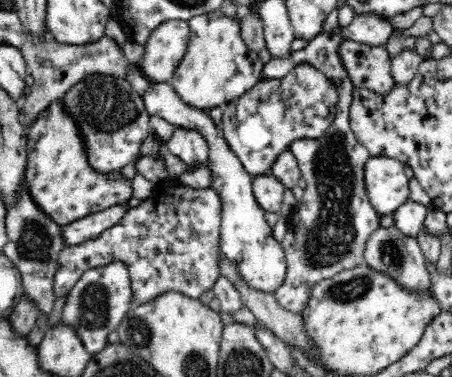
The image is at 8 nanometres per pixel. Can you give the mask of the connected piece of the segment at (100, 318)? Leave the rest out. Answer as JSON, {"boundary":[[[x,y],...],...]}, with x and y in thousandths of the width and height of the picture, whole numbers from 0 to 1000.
{"boundary":[[[252,695],[197,714],[150,775],[133,857],[162,870],[162,878],[175,889],[188,931],[206,944],[241,912],[241,886],[261,873],[272,841],[285,828],[294,809],[290,780],[294,772],[277,700]]]}

